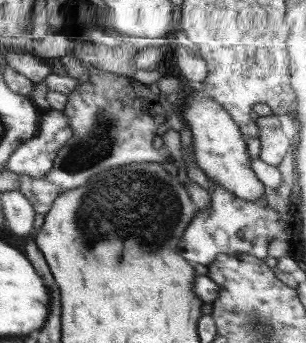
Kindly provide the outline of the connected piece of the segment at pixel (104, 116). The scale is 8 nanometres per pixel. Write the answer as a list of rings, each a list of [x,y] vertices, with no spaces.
[[[89,69],[87,74],[90,76],[88,82],[78,85],[68,96],[67,107],[63,112],[73,132],[73,137],[59,149],[49,175],[37,179],[29,176],[19,179],[18,191],[29,200],[35,212],[44,214],[44,216],[63,192],[82,188],[89,178],[107,167],[133,163],[159,163],[168,166],[171,164],[166,153],[153,147],[153,139],[165,129],[167,122],[165,108],[159,103],[159,97],[151,94],[148,86],[137,82],[133,77],[116,76],[98,69]]]

